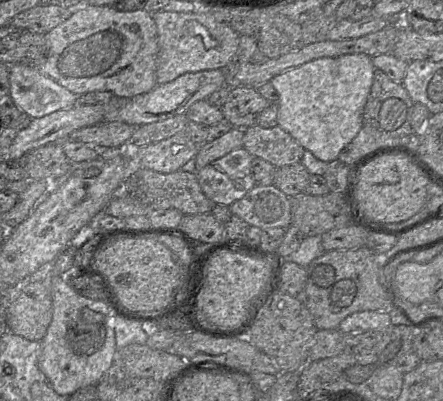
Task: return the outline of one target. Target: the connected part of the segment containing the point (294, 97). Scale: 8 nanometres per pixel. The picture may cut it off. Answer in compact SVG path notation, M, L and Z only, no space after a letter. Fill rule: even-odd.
M351 53L318 58L276 75L270 82L279 93L278 125L318 159L327 163L337 160L343 148L361 129L363 110L371 91L374 72L372 57L364 53Z

